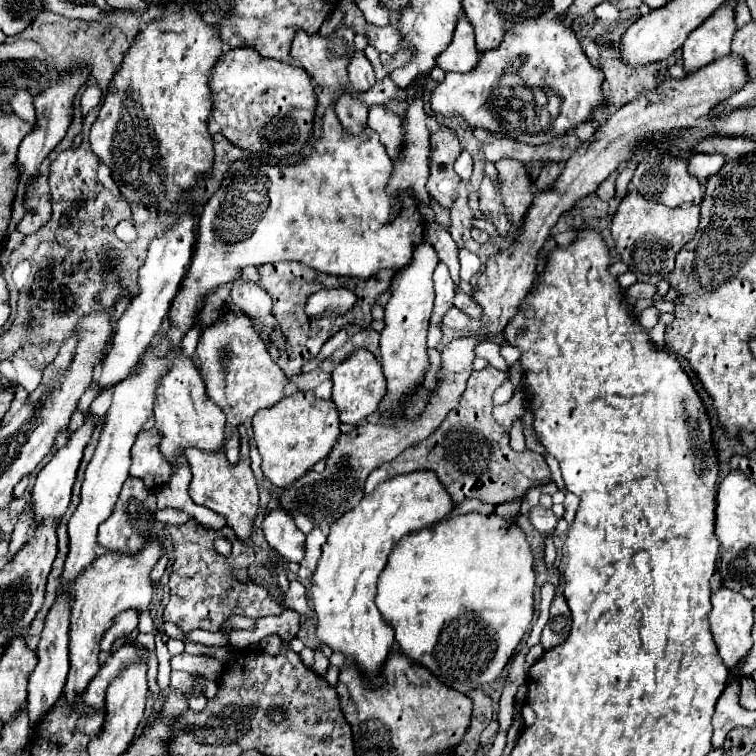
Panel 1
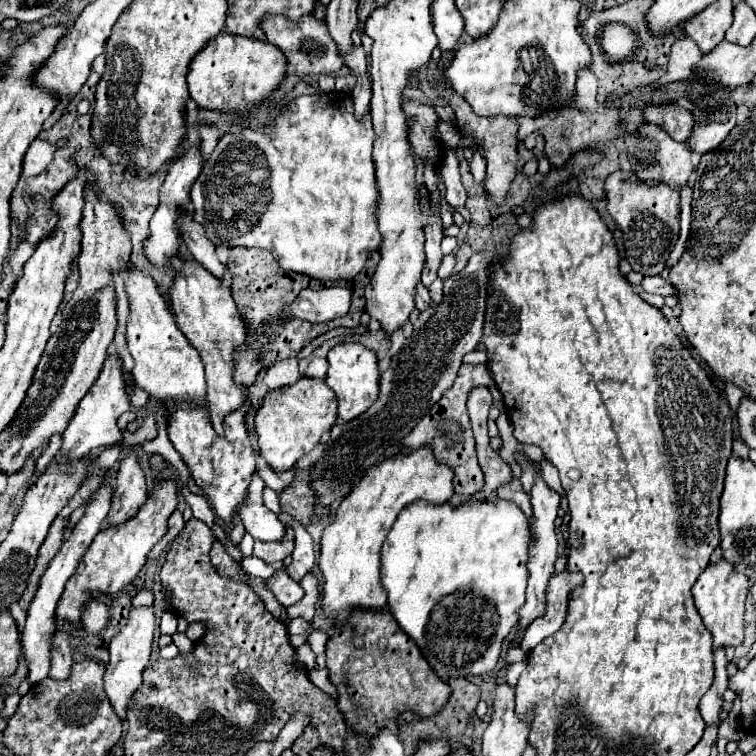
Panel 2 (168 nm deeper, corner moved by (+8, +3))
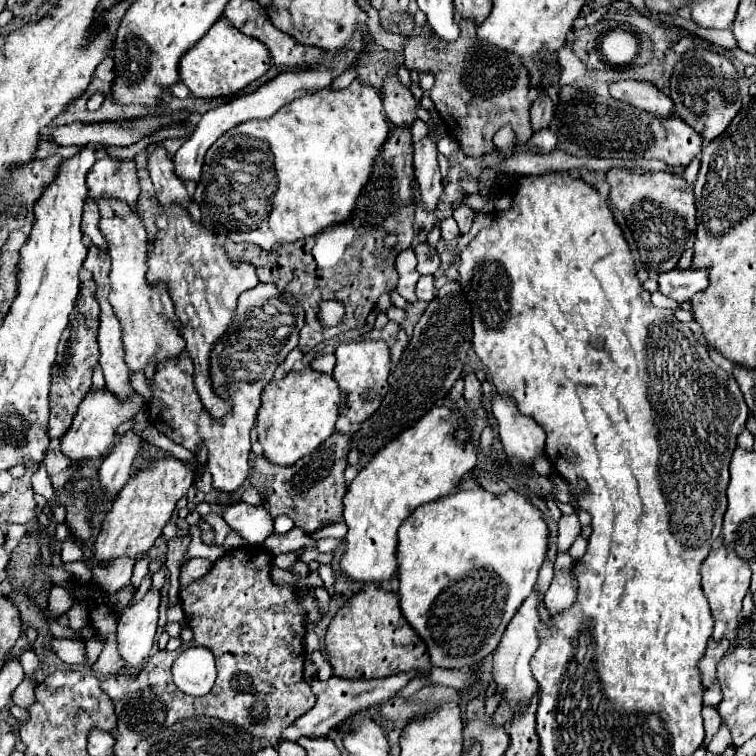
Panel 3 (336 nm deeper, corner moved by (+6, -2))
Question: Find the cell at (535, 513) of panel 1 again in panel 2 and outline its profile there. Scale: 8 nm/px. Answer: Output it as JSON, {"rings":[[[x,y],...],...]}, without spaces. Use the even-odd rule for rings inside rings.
{"rings":[[[511,480],[509,484],[505,484],[503,488],[499,488],[499,498],[501,500],[509,500],[513,504],[517,504],[527,518],[531,518],[531,504],[529,504],[529,496],[523,492],[521,482],[519,480]]]}

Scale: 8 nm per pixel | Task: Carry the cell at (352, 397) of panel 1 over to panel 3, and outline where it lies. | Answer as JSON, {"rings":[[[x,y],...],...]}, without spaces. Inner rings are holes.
{"rings":[[[357,341],[339,345],[335,351],[337,363],[333,369],[333,379],[341,389],[341,415],[345,415],[351,423],[363,423],[369,419],[381,405],[389,385],[387,377],[391,373],[391,355],[385,341]]]}

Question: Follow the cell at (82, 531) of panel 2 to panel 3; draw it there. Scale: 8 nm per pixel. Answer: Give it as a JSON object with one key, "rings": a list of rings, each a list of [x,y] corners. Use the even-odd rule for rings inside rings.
{"rings":[[[131,431],[123,433],[115,447],[105,455],[101,467],[99,467],[99,479],[103,485],[105,499],[111,503],[117,495],[117,491],[129,481],[133,475],[133,461],[137,457],[141,439]]]}

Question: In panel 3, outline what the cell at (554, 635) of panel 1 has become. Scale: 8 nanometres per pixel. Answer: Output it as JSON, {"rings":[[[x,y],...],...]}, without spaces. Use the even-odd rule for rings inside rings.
{"rings":[[[557,553],[553,571],[555,575],[551,587],[545,593],[545,605],[551,615],[571,607],[577,593],[577,581],[573,577],[573,559],[569,553]]]}

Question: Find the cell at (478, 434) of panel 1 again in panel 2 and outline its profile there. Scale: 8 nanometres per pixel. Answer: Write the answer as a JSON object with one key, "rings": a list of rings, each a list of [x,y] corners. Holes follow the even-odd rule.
{"rings":[[[463,364],[459,368],[453,388],[449,388],[449,392],[445,392],[445,396],[427,412],[425,420],[421,420],[421,424],[417,424],[417,428],[413,428],[413,432],[409,436],[405,436],[405,440],[401,440],[401,446],[399,446],[399,450],[419,450],[423,446],[431,446],[437,462],[441,462],[453,470],[455,494],[473,494],[485,486],[485,476],[483,476],[483,472],[477,464],[477,456],[475,456],[475,438],[473,438],[471,420],[469,420],[465,402],[473,388],[491,386],[491,384],[493,384],[493,378],[491,378],[487,364]]]}

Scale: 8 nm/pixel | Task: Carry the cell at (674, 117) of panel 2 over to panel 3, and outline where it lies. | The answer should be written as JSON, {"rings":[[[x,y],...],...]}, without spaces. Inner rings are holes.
{"rings":[[[615,81],[609,85],[609,93],[611,97],[627,101],[657,117],[667,117],[673,113],[671,99],[649,81]]]}

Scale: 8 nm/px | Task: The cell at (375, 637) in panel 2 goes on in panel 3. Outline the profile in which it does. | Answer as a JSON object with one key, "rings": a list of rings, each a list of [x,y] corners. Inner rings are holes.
{"rings":[[[367,585],[337,611],[325,635],[325,651],[329,663],[337,665],[333,667],[333,675],[345,679],[389,677],[411,669],[419,669],[419,673],[425,675],[431,669],[427,647],[405,621],[397,593],[385,591],[381,585]]]}

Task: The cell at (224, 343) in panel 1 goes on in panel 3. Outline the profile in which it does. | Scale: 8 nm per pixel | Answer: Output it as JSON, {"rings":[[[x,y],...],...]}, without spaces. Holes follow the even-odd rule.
{"rings":[[[181,205],[165,207],[161,215],[167,217],[167,229],[159,229],[151,243],[151,253],[147,259],[147,281],[167,285],[167,291],[175,305],[175,313],[181,321],[181,333],[185,337],[187,351],[195,365],[195,389],[203,405],[209,409],[211,417],[221,419],[231,409],[231,403],[217,397],[211,389],[211,379],[207,375],[211,345],[217,337],[221,337],[223,331],[227,331],[227,325],[235,315],[237,297],[243,291],[253,289],[259,279],[251,263],[233,263],[217,245],[215,235],[203,225],[195,223]]]}

